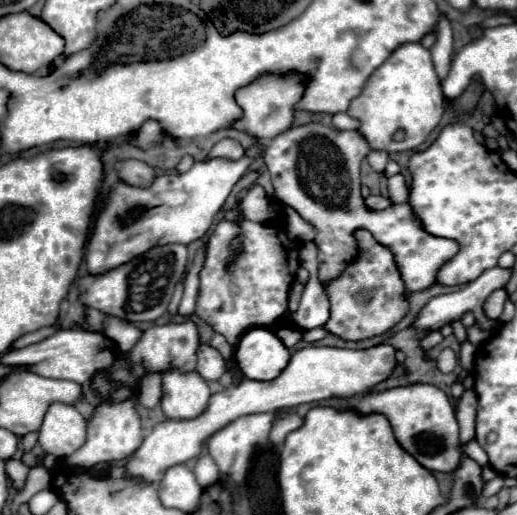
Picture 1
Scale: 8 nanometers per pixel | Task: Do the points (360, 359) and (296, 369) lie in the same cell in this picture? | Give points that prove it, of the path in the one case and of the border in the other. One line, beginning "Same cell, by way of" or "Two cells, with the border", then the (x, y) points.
Same cell, by way of (303, 363)

